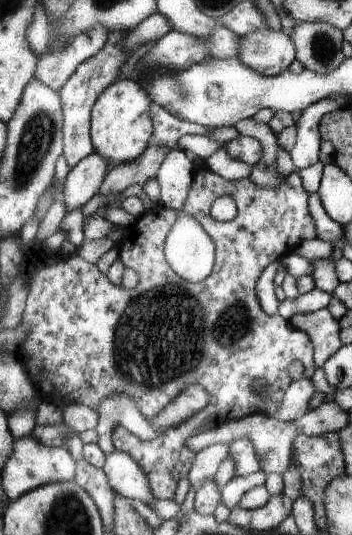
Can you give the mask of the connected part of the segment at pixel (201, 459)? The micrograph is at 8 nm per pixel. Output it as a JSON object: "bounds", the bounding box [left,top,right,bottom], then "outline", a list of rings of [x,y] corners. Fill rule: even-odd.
{"bounds":[188,444,230,490],"outline":[[[210,444],[210,446],[202,448],[200,452],[196,452],[196,456],[192,460],[192,468],[188,472],[190,486],[194,490],[198,490],[206,478],[212,478],[218,470],[220,462],[228,456],[228,452],[230,452],[230,444]]]}

